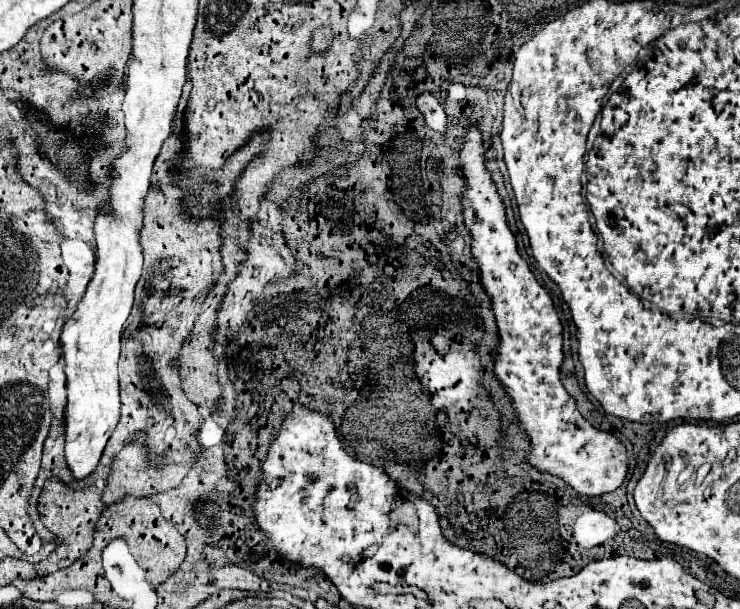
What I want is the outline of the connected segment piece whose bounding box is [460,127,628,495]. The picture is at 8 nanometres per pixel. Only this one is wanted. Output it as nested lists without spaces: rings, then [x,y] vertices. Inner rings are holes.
[[[470,127],[466,139],[462,141],[462,169],[466,177],[466,191],[464,191],[464,223],[472,231],[472,255],[476,263],[480,265],[480,279],[486,289],[486,293],[494,301],[494,315],[498,323],[498,337],[500,347],[498,355],[494,357],[494,373],[502,381],[506,393],[514,399],[514,409],[518,413],[518,419],[522,421],[528,437],[532,453],[528,455],[528,461],[550,475],[562,477],[576,493],[580,495],[602,495],[616,491],[626,475],[628,475],[628,455],[626,447],[608,431],[594,429],[576,409],[574,399],[566,393],[566,389],[560,383],[560,363],[564,359],[562,355],[562,325],[554,311],[554,303],[550,295],[536,283],[532,271],[528,269],[526,261],[520,257],[516,249],[516,239],[512,231],[506,225],[504,215],[504,203],[500,201],[496,193],[496,185],[492,183],[486,167],[484,167],[484,149],[482,149],[482,135],[476,127]]]

